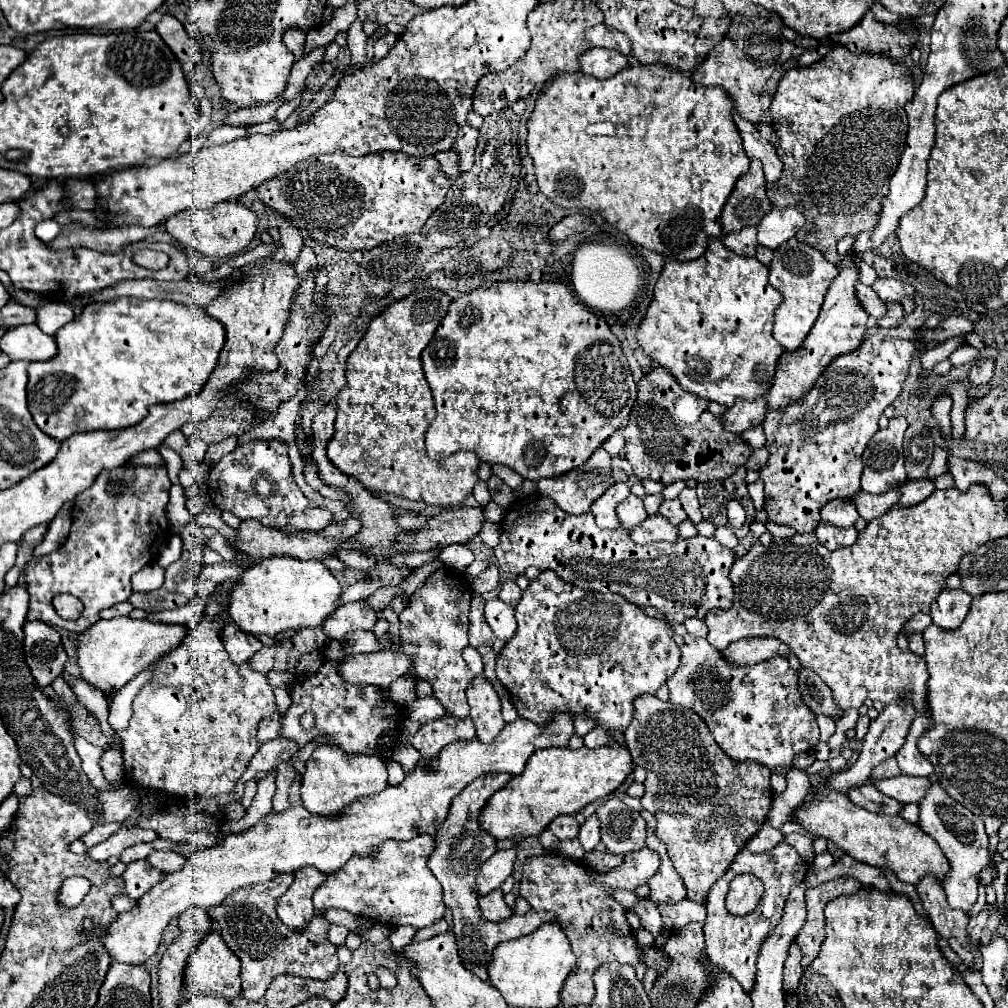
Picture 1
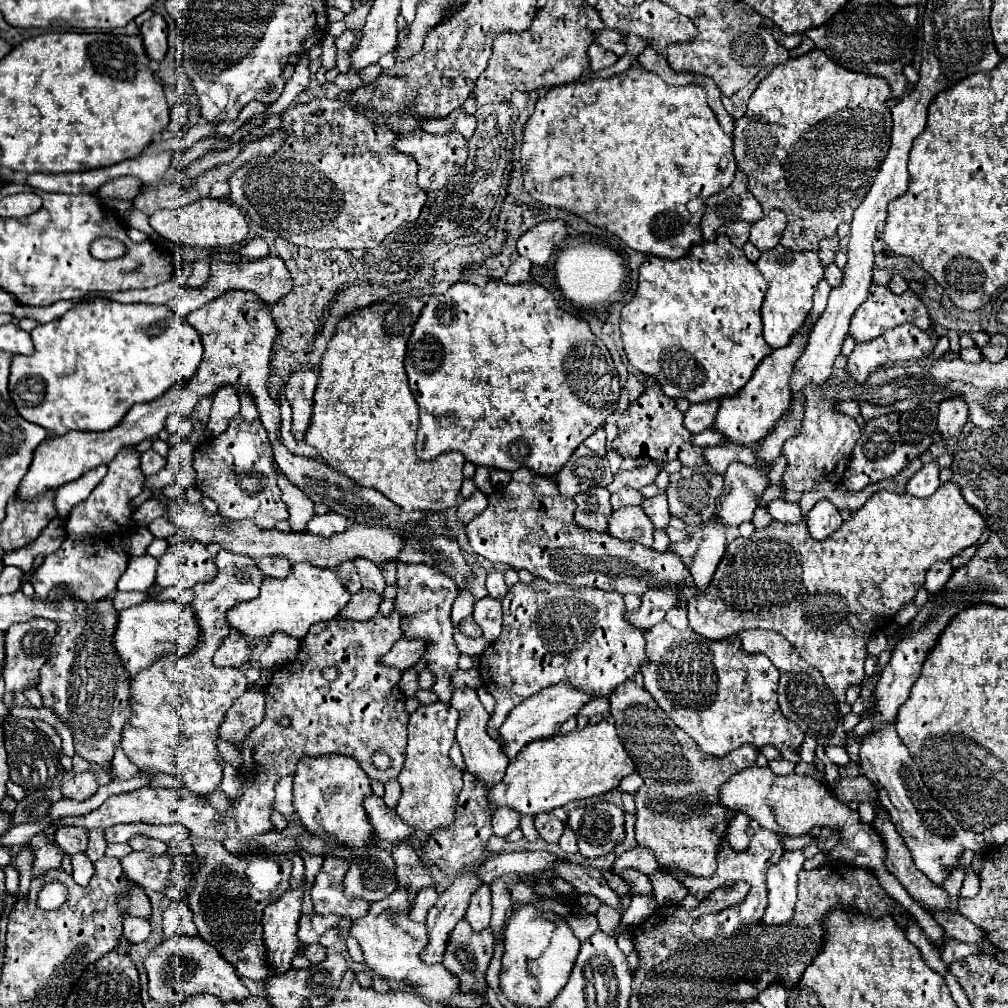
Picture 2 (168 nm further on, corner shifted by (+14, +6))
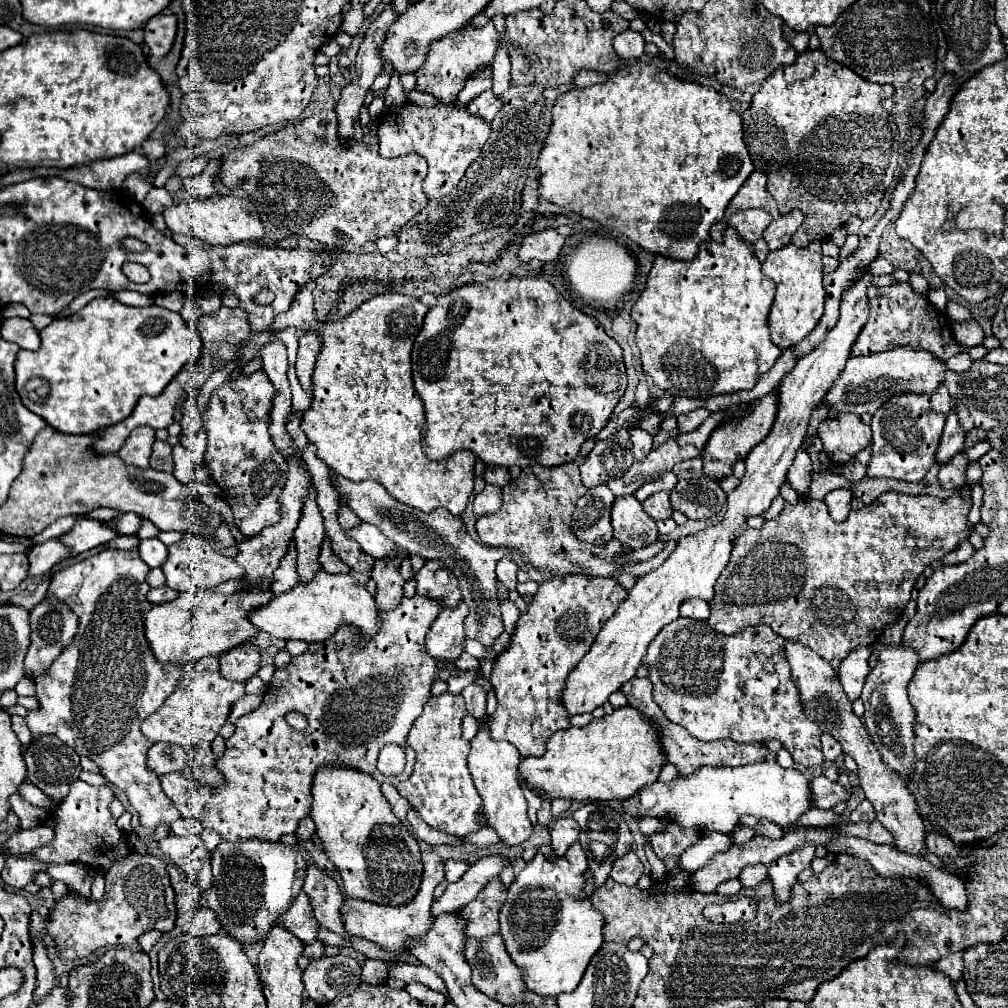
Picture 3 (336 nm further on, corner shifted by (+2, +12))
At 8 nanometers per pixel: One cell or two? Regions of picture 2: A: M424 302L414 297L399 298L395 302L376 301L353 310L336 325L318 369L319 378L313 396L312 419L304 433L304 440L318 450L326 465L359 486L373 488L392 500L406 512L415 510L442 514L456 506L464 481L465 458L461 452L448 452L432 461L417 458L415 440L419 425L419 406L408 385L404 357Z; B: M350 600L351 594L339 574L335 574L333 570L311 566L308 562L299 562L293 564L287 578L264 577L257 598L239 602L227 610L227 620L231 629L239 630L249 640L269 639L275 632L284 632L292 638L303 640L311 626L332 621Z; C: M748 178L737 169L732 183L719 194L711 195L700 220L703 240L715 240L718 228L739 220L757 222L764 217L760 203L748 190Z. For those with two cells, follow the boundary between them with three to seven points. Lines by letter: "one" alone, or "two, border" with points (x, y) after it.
A: one
B: one
C: one

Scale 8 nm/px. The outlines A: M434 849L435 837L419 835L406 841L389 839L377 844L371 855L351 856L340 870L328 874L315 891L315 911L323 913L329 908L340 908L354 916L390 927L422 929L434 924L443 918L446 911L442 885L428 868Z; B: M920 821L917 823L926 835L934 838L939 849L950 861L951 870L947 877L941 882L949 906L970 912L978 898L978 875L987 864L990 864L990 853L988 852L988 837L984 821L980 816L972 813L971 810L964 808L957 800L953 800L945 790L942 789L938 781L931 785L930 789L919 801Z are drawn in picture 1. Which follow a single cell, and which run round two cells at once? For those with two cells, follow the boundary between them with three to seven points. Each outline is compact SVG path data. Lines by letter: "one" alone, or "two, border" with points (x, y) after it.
A: one
B: one

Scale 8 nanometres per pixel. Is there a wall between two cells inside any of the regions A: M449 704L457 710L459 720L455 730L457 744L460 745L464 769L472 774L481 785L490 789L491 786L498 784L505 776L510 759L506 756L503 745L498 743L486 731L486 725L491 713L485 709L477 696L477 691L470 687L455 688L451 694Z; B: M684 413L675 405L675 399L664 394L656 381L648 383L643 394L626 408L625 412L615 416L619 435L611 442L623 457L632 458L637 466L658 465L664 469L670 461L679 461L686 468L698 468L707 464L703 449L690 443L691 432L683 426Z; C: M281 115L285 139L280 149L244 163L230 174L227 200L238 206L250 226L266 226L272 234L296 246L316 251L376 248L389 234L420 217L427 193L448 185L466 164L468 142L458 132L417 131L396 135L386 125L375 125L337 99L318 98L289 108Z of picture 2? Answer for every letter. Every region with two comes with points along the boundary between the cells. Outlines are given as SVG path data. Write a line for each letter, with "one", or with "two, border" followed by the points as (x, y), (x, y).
A: one
B: one
C: two, border (397, 135), (392, 141), (393, 145), (413, 157), (418, 167), (416, 183), (426, 193)

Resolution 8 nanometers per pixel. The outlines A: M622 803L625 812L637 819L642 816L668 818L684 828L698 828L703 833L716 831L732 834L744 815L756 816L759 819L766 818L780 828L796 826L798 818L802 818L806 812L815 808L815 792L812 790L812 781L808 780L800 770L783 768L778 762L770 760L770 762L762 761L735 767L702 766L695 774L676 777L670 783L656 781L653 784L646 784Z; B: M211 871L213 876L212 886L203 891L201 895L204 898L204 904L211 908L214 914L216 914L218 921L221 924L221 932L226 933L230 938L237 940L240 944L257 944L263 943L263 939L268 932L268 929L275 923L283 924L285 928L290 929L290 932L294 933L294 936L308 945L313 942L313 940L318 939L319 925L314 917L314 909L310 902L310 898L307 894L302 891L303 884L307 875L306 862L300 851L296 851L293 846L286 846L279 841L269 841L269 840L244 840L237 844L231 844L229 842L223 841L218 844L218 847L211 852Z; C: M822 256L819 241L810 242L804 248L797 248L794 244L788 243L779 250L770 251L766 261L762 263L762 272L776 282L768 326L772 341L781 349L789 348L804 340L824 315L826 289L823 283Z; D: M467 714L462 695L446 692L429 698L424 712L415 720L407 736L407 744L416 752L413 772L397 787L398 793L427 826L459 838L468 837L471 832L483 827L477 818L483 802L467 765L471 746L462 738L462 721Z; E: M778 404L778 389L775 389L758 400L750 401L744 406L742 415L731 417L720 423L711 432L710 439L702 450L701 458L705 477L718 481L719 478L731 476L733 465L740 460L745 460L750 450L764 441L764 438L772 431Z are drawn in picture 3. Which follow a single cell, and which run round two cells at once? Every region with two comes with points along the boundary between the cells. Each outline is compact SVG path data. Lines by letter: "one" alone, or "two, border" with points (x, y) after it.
A: one
B: two, border (301, 891), (295, 896), (287, 910), (276, 922)
C: one
D: one
E: one

